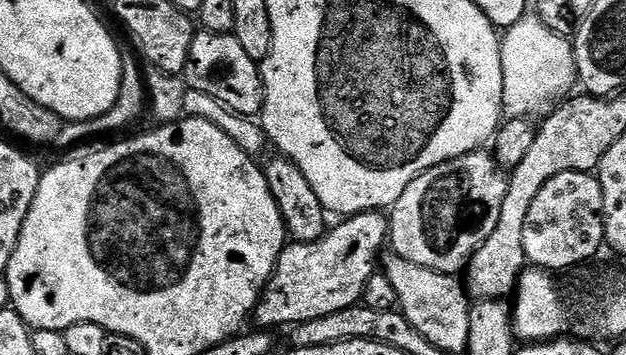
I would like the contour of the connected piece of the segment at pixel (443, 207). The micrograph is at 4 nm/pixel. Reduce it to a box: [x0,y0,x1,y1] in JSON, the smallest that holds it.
[390,150,509,276]

